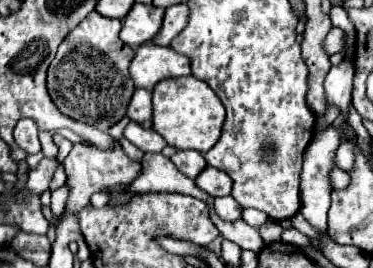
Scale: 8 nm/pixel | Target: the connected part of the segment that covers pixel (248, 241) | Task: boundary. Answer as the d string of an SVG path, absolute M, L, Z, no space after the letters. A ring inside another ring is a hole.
M209 200L209 206L211 206L213 222L215 222L215 226L219 228L219 232L223 234L223 238L227 238L227 240L235 242L239 248L243 248L243 250L251 250L251 252L259 252L259 250L263 248L263 240L261 240L257 228L245 224L243 220L235 220L233 224L231 224L231 222L223 222L223 220L219 220L219 218L215 216L211 200Z

